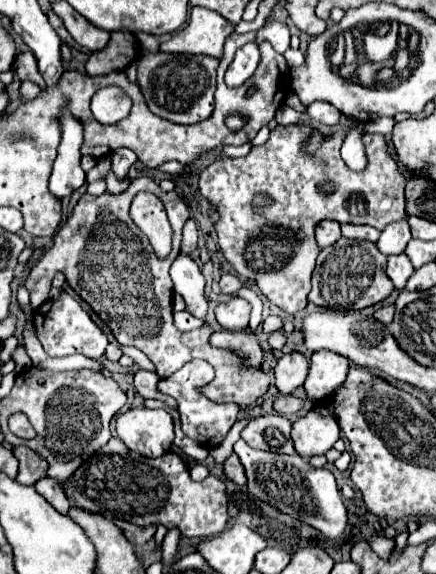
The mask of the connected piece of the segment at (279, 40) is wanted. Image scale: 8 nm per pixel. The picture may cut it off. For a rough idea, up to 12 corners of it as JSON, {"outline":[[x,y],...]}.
{"outline":[[268,19],[258,39],[270,41],[274,51],[290,49],[286,23]]}

